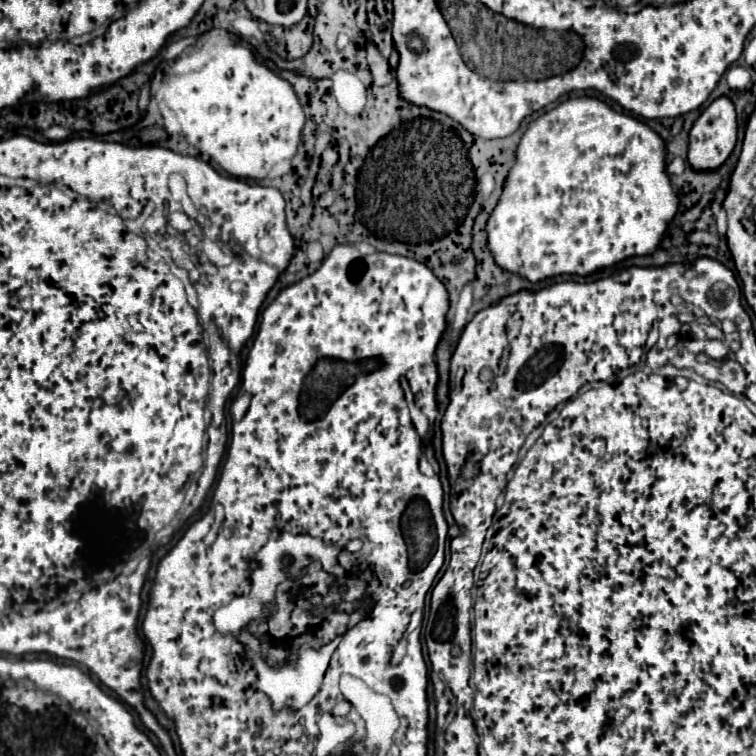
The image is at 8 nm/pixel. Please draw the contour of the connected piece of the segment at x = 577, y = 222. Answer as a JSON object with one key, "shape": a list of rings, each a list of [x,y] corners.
{"shape":[[[568,98],[564,102],[560,102],[556,108],[544,112],[540,118],[532,120],[526,126],[526,132],[522,134],[518,148],[516,148],[516,162],[510,170],[510,174],[504,180],[504,188],[500,194],[500,200],[496,204],[496,208],[492,210],[488,222],[486,222],[486,234],[488,234],[488,248],[494,256],[494,262],[508,272],[514,272],[526,280],[540,282],[546,278],[554,278],[554,276],[562,276],[562,274],[578,274],[578,276],[592,276],[598,270],[610,268],[626,258],[632,256],[648,256],[652,254],[660,242],[662,236],[668,228],[668,224],[672,222],[672,218],[678,212],[678,196],[672,188],[670,176],[666,172],[666,154],[664,154],[664,140],[644,122],[640,122],[638,118],[630,116],[630,114],[622,114],[612,110],[606,102],[598,100],[598,98]]]}

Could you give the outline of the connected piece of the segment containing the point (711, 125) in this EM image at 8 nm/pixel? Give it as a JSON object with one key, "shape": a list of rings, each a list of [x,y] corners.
{"shape":[[[720,96],[716,98],[694,122],[690,130],[690,148],[688,148],[688,162],[694,170],[714,170],[726,162],[730,152],[736,146],[736,110],[730,98]]]}

